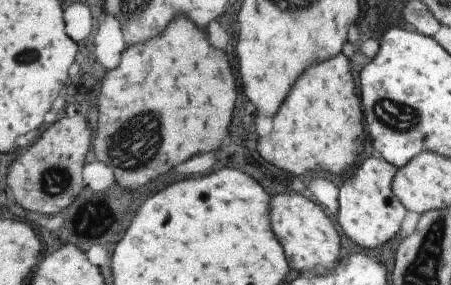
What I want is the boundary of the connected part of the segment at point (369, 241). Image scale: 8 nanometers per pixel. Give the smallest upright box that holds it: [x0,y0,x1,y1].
[337,158,408,250]

